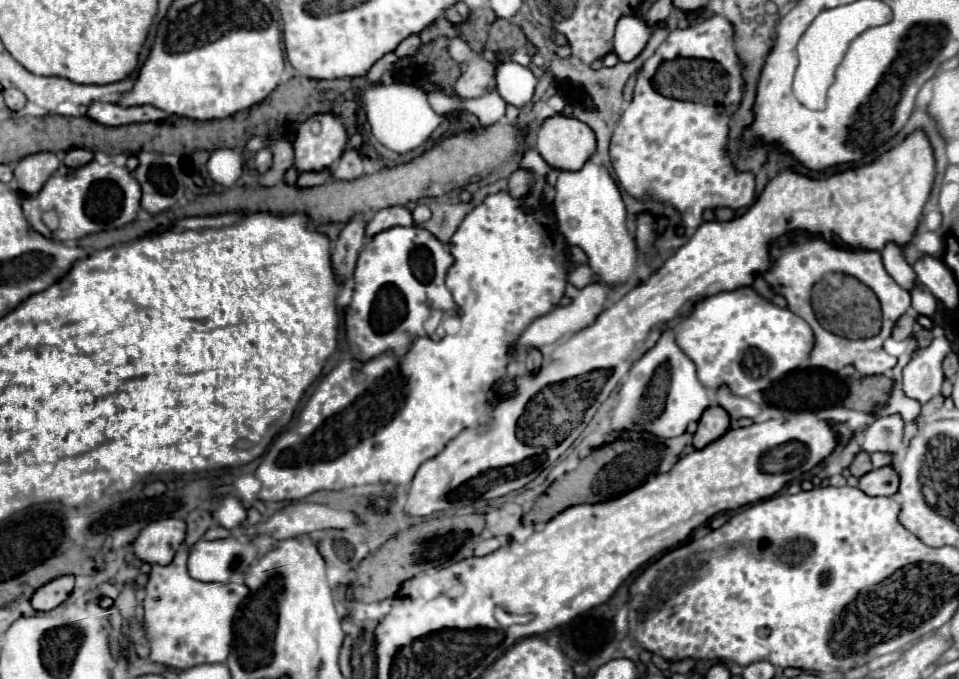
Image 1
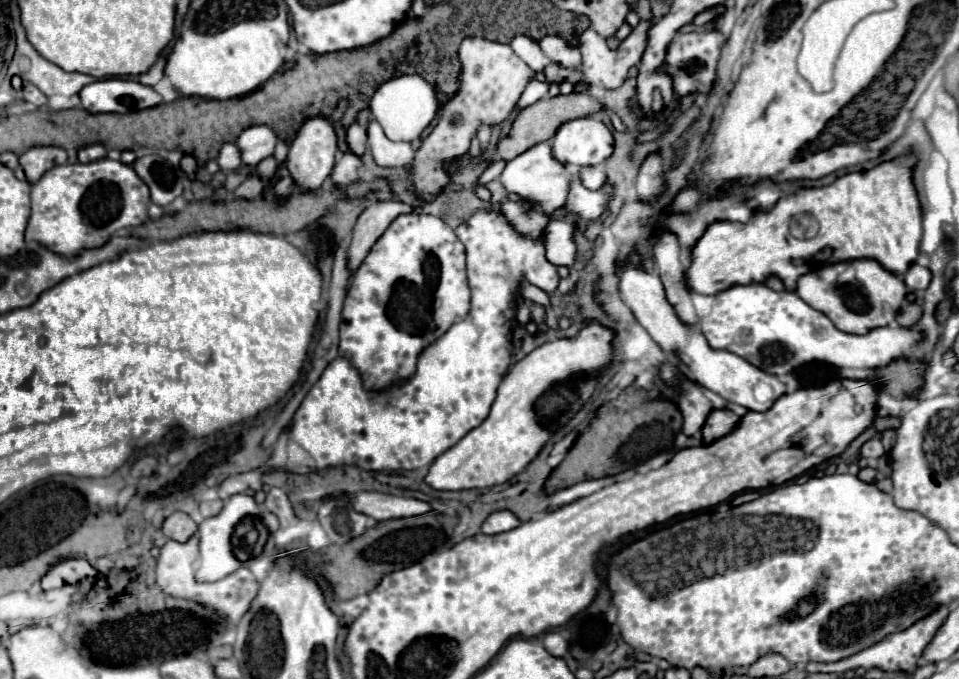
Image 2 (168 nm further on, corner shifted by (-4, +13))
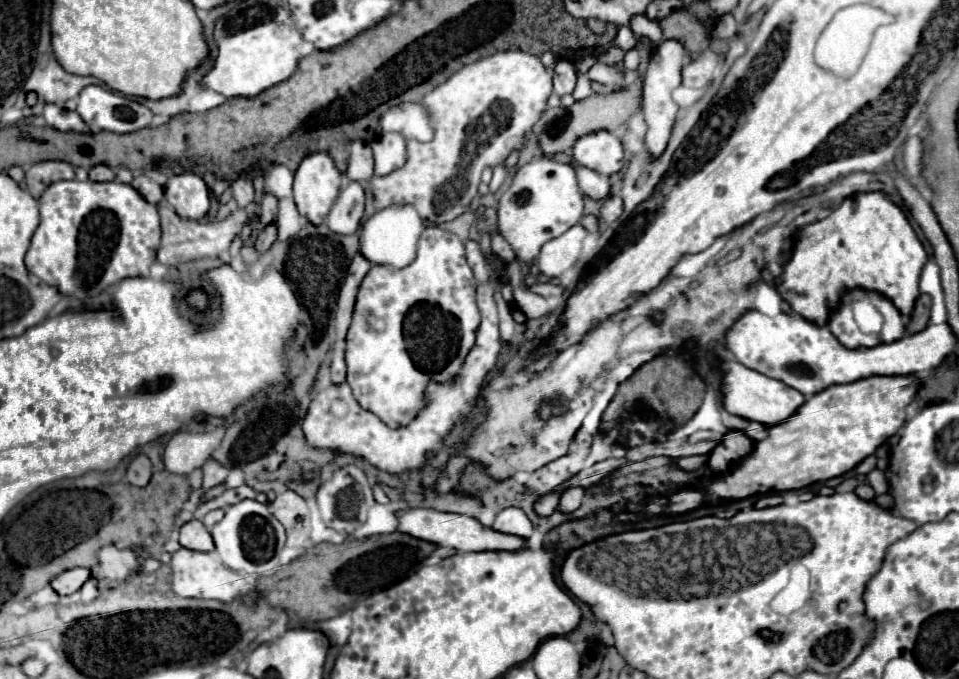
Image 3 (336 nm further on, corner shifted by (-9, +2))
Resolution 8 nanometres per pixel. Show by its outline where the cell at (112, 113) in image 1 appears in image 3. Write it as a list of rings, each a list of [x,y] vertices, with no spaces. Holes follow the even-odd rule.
[[[101,86],[83,88],[77,100],[77,112],[95,132],[137,132],[141,128],[147,128],[153,120],[153,112],[141,102],[131,100],[123,94],[109,92]]]

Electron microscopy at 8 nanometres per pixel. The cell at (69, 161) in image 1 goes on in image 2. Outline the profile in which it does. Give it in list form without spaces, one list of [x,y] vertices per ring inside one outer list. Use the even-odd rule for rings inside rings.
[[[100,143],[86,145],[86,147],[78,149],[78,161],[80,163],[90,163],[90,161],[96,161],[96,159],[102,159],[102,157],[106,157],[106,147],[100,145]]]

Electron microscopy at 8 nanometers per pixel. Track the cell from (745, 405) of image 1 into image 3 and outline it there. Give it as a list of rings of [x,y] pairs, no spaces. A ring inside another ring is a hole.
[[[723,360],[721,370],[723,370],[723,396],[725,396],[723,404],[727,412],[741,416],[745,420],[753,420],[765,426],[775,426],[775,424],[785,422],[789,416],[793,416],[805,402],[805,396],[799,390],[779,380],[771,380],[769,376],[763,376],[761,372],[745,368],[739,362]]]

